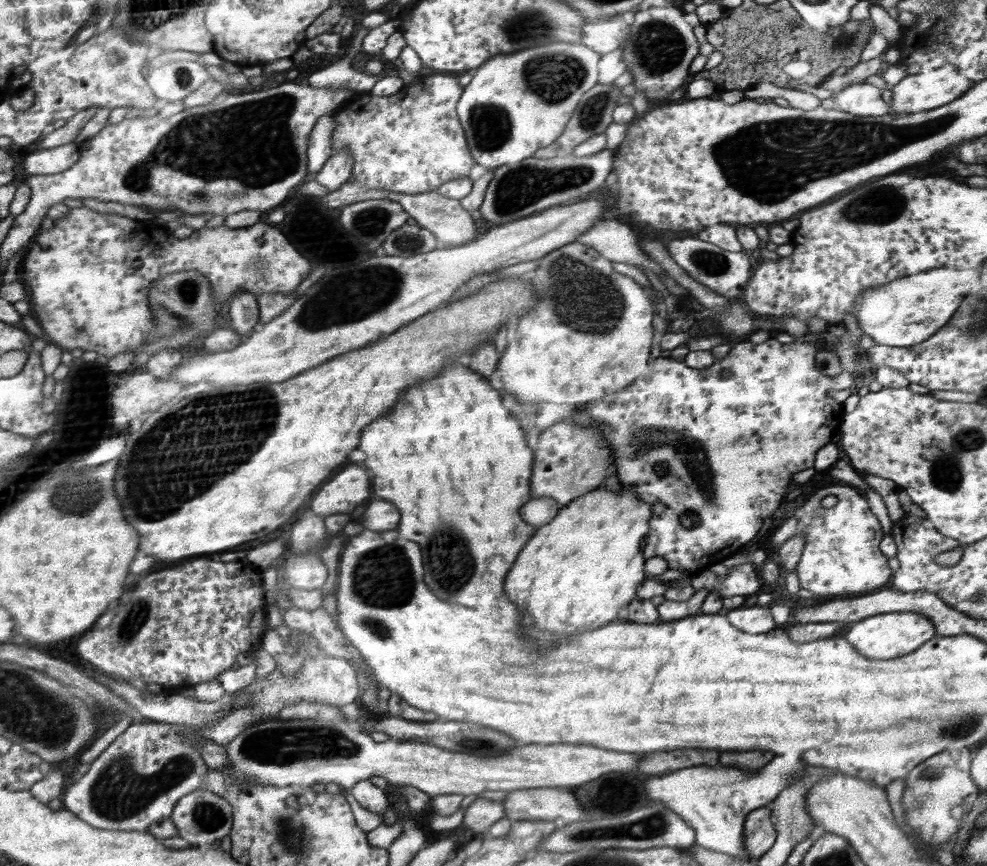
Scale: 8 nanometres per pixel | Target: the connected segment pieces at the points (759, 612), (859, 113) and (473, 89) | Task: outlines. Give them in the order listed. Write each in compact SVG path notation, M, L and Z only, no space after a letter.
M743 605L730 609L728 622L748 634L762 634L778 627L774 622L770 609L760 605Z
M869 83L850 85L834 95L833 108L857 117L884 116L889 104L884 102L881 89Z
M550 42L548 46L520 50L520 54L491 57L484 65L480 65L472 80L464 87L456 105L475 163L495 169L502 165L520 164L540 148L558 141L582 95L598 82L598 60L601 60L600 54L585 44Z

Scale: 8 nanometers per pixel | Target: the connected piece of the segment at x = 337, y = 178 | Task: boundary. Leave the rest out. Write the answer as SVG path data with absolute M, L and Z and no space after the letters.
M346 150L333 152L312 179L328 188L329 191L338 190L351 178L352 158L353 156Z

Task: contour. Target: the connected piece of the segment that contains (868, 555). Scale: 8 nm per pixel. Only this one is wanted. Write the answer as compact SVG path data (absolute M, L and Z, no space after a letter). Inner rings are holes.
M852 484L832 485L817 490L777 529L772 535L770 544L774 549L778 549L797 534L804 536L801 557L795 568L800 588L806 588L816 596L830 596L831 594L837 598L850 598L852 594L860 594L860 592L868 592L868 590L879 588L893 577L888 566L889 558L885 557L878 548L880 541L885 536L880 521L870 511L864 492ZM830 495L835 496L838 503L831 508L822 507L820 503Z

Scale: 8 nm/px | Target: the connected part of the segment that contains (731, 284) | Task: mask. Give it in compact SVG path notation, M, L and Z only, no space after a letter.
M698 238L674 240L674 242L667 243L666 248L672 260L681 266L690 278L697 278L700 284L714 293L724 295L729 300L742 294L753 272L750 260L742 252L725 252L711 242L704 242Z

